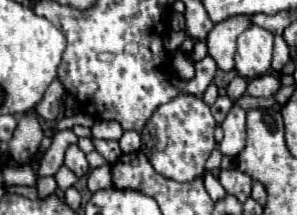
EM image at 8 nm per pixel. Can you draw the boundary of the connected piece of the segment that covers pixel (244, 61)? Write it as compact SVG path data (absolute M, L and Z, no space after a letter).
M249 26L237 38L235 70L243 78L257 78L267 74L273 56L273 34L261 26Z

